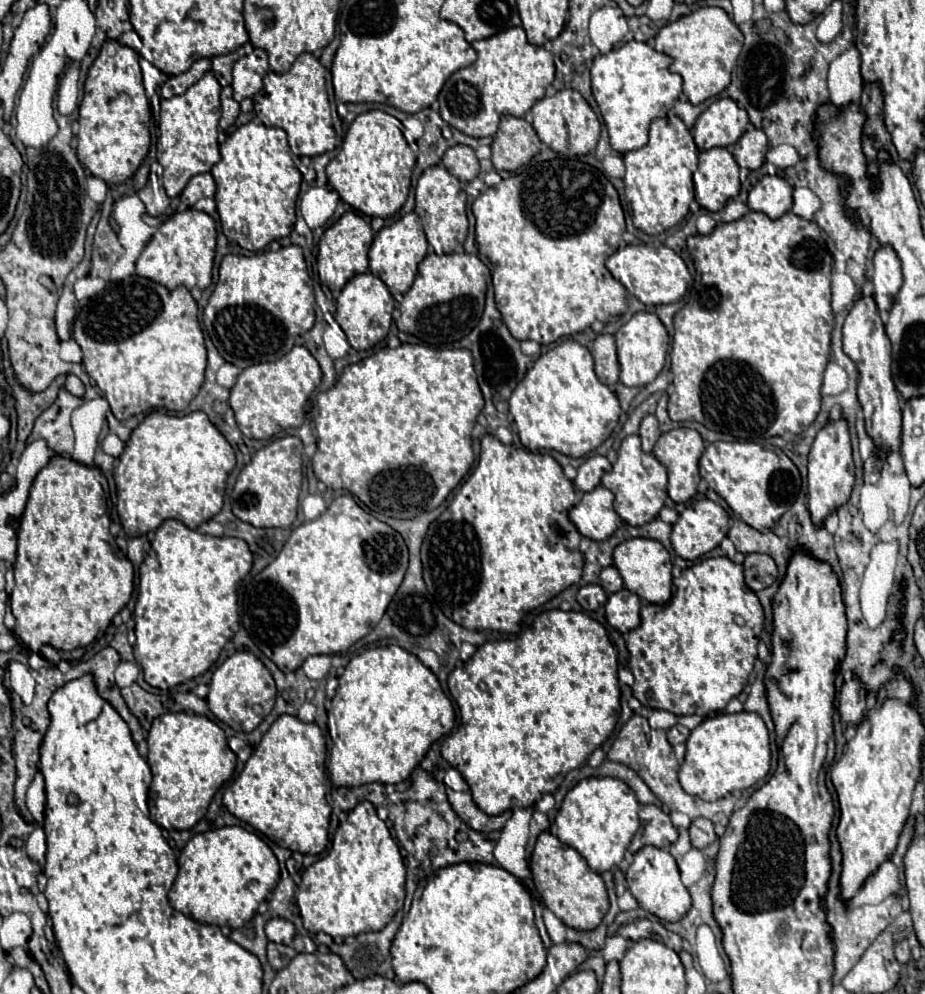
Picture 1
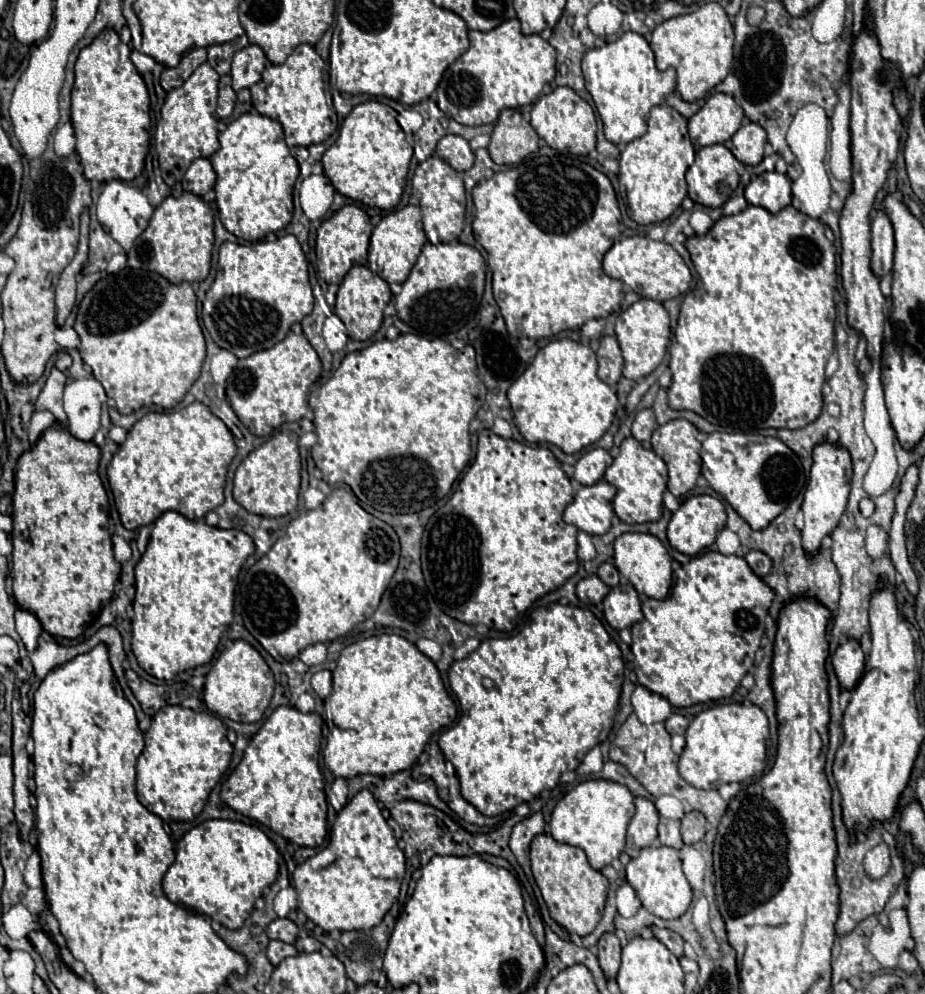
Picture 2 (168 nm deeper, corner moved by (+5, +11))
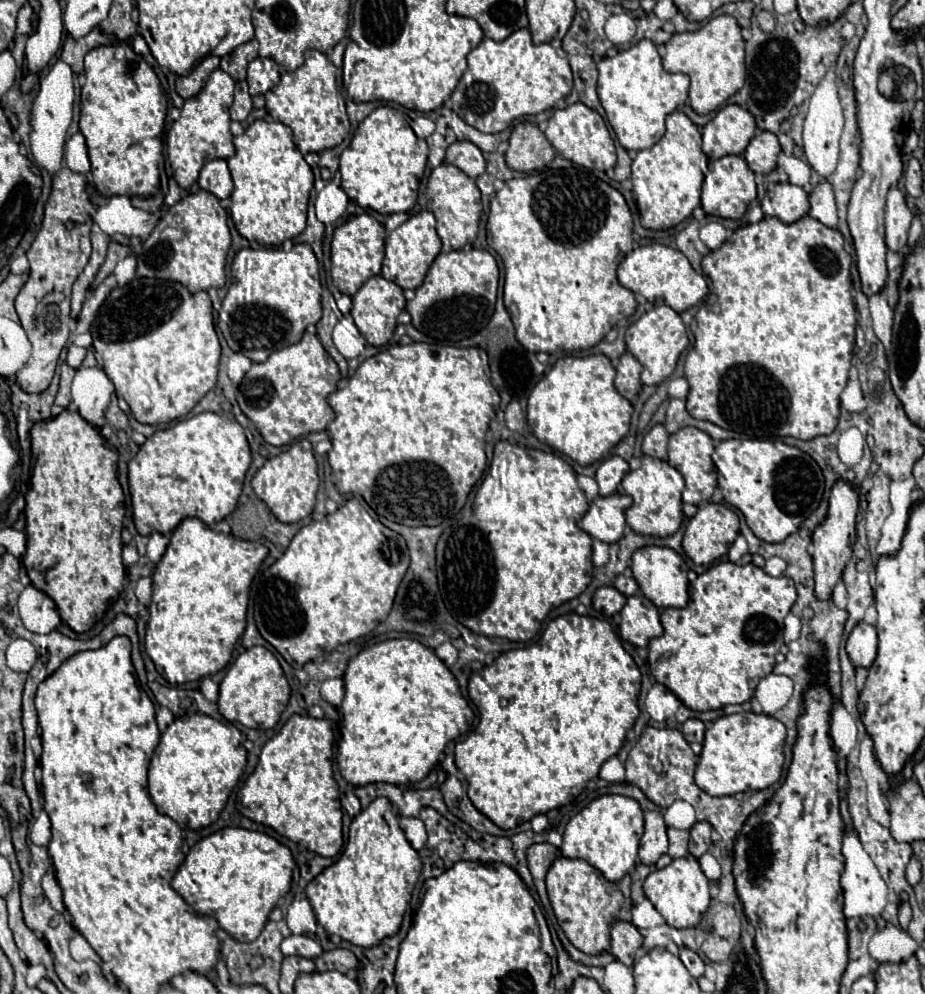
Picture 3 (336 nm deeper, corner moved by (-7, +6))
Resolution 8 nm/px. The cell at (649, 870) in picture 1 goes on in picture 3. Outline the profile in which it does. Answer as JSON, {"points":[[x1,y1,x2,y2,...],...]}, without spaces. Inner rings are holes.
{"points":[[692,855,672,859,670,865,652,871,644,881,644,893,652,901,652,905,656,905,658,913,666,919,666,923,676,929,694,927,710,905,708,879,704,877,698,861]]}

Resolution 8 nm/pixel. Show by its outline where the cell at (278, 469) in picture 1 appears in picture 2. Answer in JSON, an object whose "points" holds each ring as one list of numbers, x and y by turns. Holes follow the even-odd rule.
{"points":[[282,430,264,442,260,448,248,454,248,458,238,466,234,476,234,500,242,504,248,512,267,517,286,516,298,506,300,490,300,452,298,434,292,430]]}

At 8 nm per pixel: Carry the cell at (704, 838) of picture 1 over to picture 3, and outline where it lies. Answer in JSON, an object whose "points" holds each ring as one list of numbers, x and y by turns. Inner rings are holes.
{"points":[[700,821,690,829,690,855,700,857,712,845,712,825,708,821]]}

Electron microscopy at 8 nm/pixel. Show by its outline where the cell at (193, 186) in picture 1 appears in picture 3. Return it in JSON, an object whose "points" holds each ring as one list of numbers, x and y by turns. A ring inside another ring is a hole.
{"points":[[214,159,214,161,206,163,202,167,202,171,200,171,198,185,204,191,216,195,218,199,230,197,230,193,232,193,232,177,230,177,226,161,224,159]]}

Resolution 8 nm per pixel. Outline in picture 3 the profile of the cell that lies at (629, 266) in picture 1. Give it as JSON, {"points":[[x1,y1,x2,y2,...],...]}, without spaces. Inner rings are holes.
{"points":[[644,245,628,253,618,265,618,281,634,293,644,295,654,305,668,305,676,313,694,307,708,293,708,285,702,275,698,275,690,261,674,247,668,245]]}

